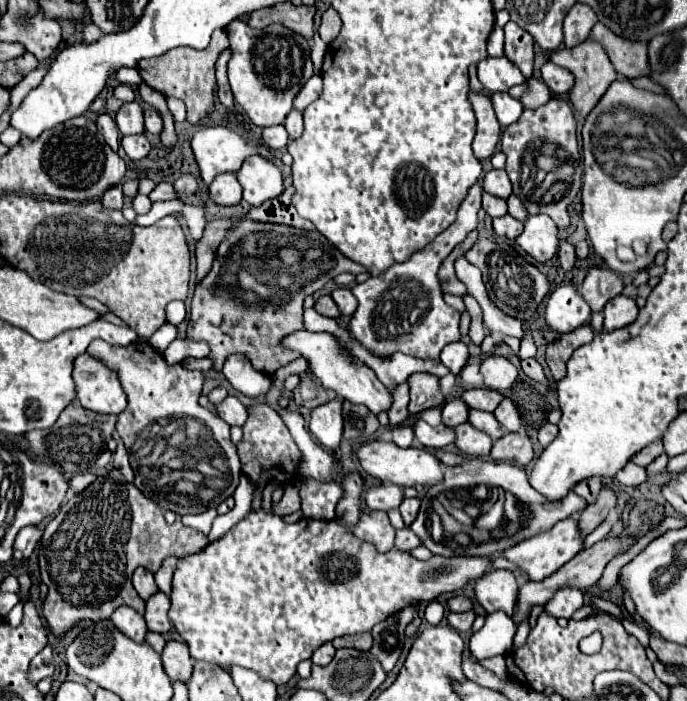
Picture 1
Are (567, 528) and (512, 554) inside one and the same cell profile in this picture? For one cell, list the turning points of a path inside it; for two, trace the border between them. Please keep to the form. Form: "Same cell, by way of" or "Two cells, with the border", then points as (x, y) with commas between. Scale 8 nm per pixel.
Same cell, by way of (542, 544)

